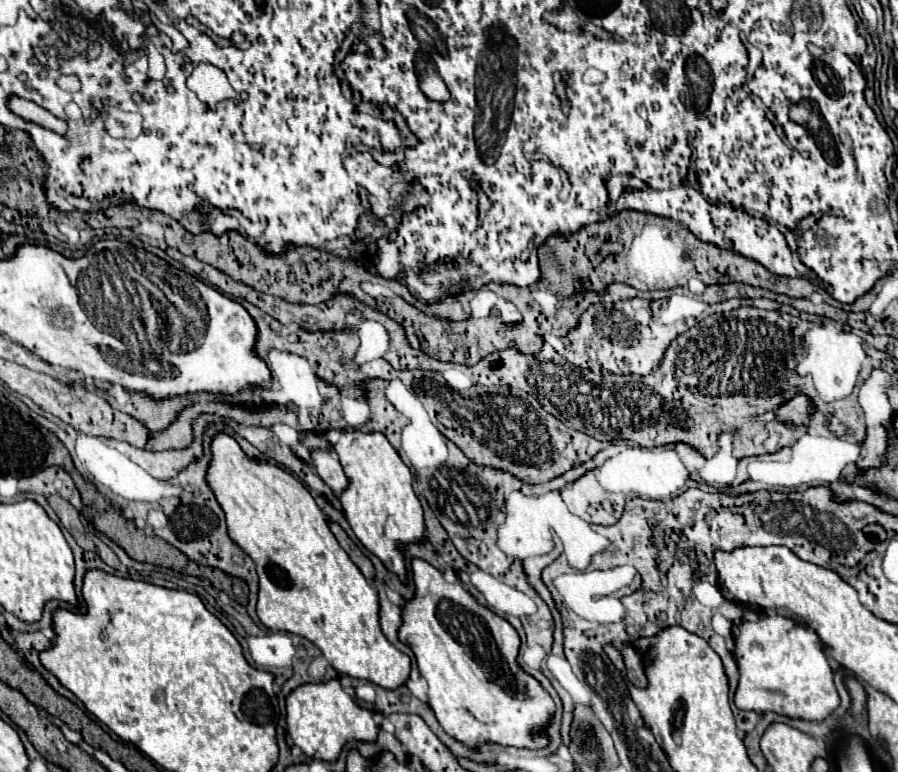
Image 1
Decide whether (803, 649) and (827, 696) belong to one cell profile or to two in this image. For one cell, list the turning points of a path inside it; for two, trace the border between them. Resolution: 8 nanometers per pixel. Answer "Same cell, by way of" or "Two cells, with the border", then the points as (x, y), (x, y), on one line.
Same cell, by way of (812, 675)

